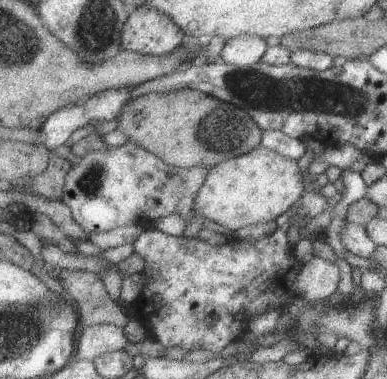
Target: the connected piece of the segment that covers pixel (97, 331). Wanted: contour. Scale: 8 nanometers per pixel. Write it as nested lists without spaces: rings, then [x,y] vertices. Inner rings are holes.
[[[112,323],[81,326],[76,337],[75,360],[95,361],[100,355],[122,351],[130,341],[123,328]]]

